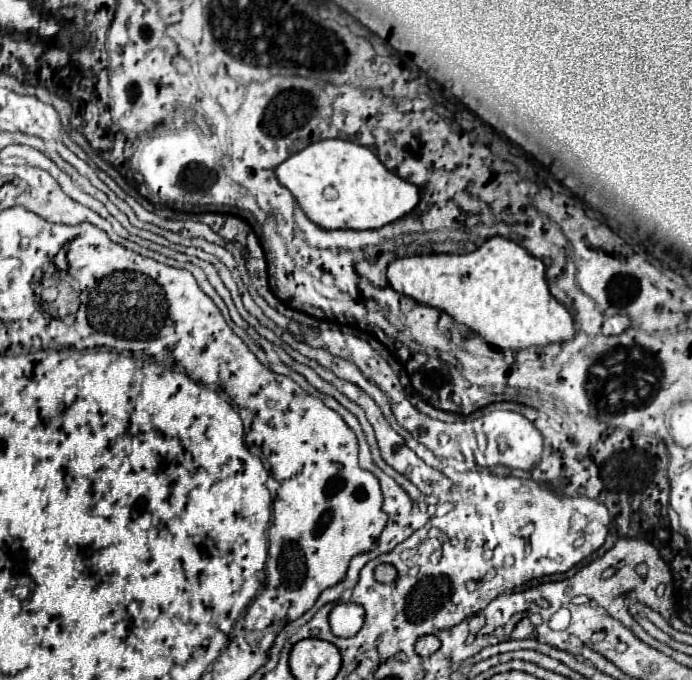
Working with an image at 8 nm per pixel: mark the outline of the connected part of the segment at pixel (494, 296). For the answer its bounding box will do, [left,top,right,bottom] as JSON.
[387,238,575,350]

